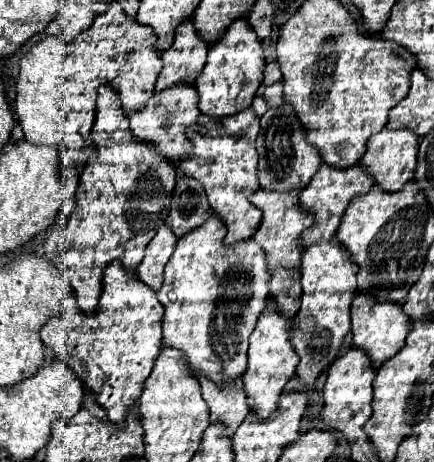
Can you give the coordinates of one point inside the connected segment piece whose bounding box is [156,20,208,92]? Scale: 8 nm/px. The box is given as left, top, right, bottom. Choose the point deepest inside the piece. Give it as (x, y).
(183, 63)

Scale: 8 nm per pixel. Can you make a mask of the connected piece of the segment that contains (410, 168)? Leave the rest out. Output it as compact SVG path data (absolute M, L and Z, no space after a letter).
M384 128L382 132L374 134L368 140L368 150L366 150L364 158L360 160L360 164L366 168L366 172L374 178L374 182L384 192L400 192L404 188L404 184L414 178L416 156L418 156L418 138L412 132Z

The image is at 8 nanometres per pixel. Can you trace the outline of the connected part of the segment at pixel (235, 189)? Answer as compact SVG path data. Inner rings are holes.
M252 108L242 110L240 114L228 116L224 120L208 120L204 134L188 130L188 138L194 146L194 154L180 164L180 170L196 178L208 196L208 204L212 212L226 224L226 244L248 240L262 224L262 212L252 206L248 200L250 194L258 190L258 154L256 154L256 136L260 124Z

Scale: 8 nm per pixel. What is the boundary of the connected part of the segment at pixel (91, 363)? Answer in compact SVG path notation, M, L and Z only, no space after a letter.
M114 262L114 266L104 270L98 310L92 316L82 314L74 294L70 294L66 298L66 311L50 318L40 336L44 346L54 350L54 356L96 394L96 402L106 410L106 418L122 428L162 350L160 314L164 314L164 308L156 292L144 286L136 274L126 274L120 262Z

